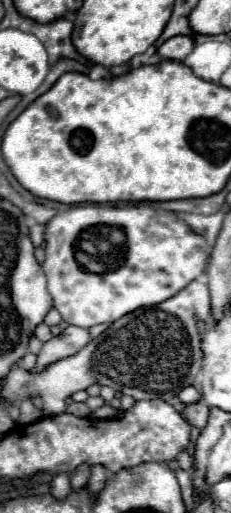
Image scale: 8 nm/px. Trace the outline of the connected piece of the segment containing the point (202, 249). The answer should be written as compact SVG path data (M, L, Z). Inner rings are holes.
M76 205L68 213L56 215L46 225L46 261L44 261L44 273L48 277L48 293L54 299L54 307L60 311L62 319L68 325L76 327L94 327L100 323L114 323L126 313L132 313L140 307L154 307L170 297L174 297L178 291L182 291L186 285L190 285L194 279L198 279L208 263L208 241L204 235L196 233L182 217L154 209L150 205ZM94 225L110 225L110 227L122 227L126 233L126 261L116 271L106 273L90 273L84 267L78 265L74 257L74 243L78 235Z

